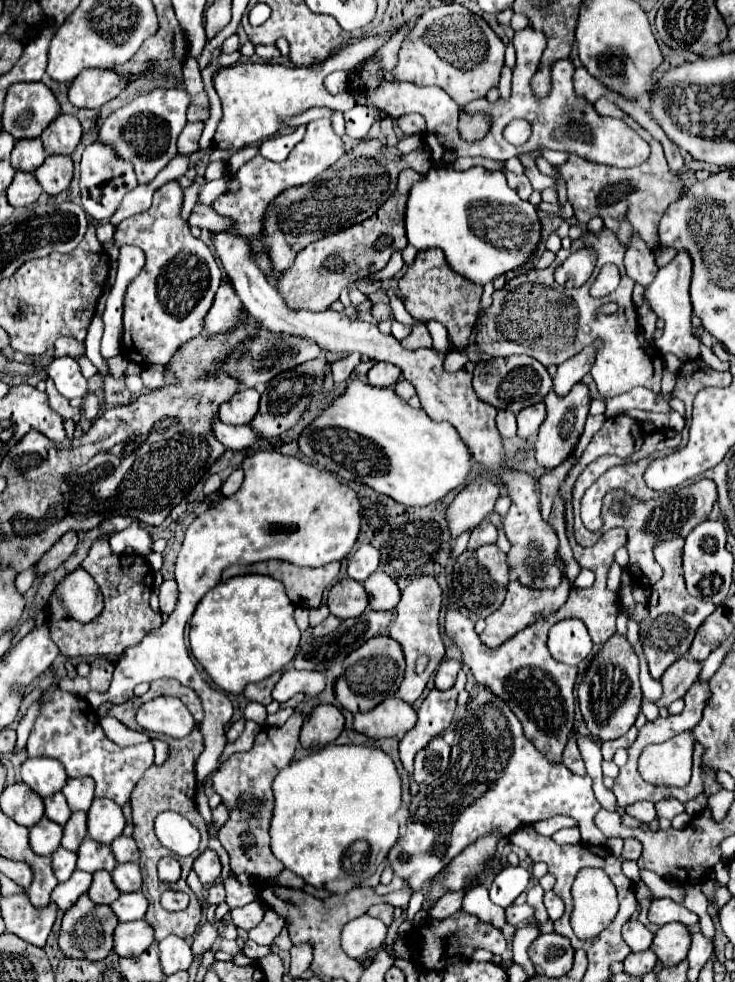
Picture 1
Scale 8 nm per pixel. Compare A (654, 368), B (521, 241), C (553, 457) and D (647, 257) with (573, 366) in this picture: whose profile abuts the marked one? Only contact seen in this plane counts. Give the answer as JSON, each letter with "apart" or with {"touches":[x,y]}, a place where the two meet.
{"A":{"touches":[576,353]},"B":"apart","C":{"touches":[567,393]},"D":"apart"}

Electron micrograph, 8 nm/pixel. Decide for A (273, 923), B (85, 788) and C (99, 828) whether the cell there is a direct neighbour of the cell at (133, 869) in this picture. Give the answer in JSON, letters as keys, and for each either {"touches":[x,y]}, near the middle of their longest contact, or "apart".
{"A":"apart","B":"apart","C":"apart"}

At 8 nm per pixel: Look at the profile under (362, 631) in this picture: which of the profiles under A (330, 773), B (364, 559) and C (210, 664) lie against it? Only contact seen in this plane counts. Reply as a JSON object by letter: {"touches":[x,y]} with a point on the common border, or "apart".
{"A":"apart","B":"apart","C":{"touches":[295,653]}}

